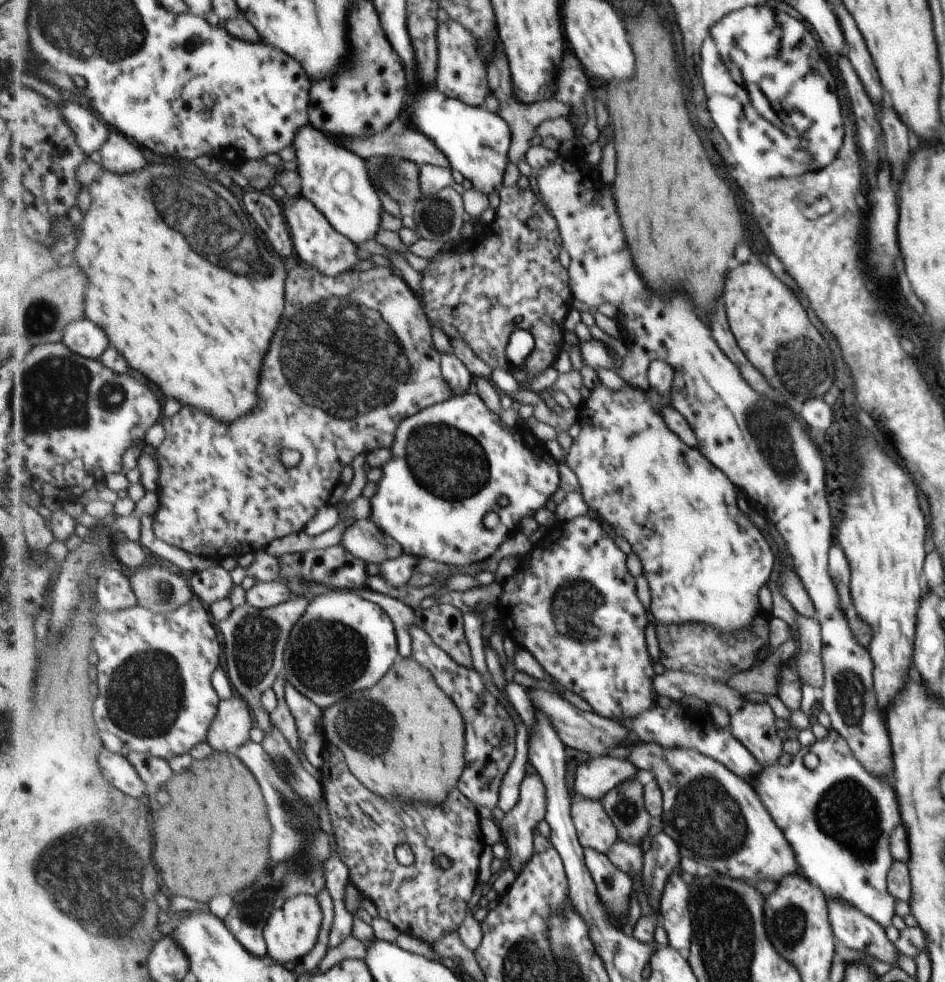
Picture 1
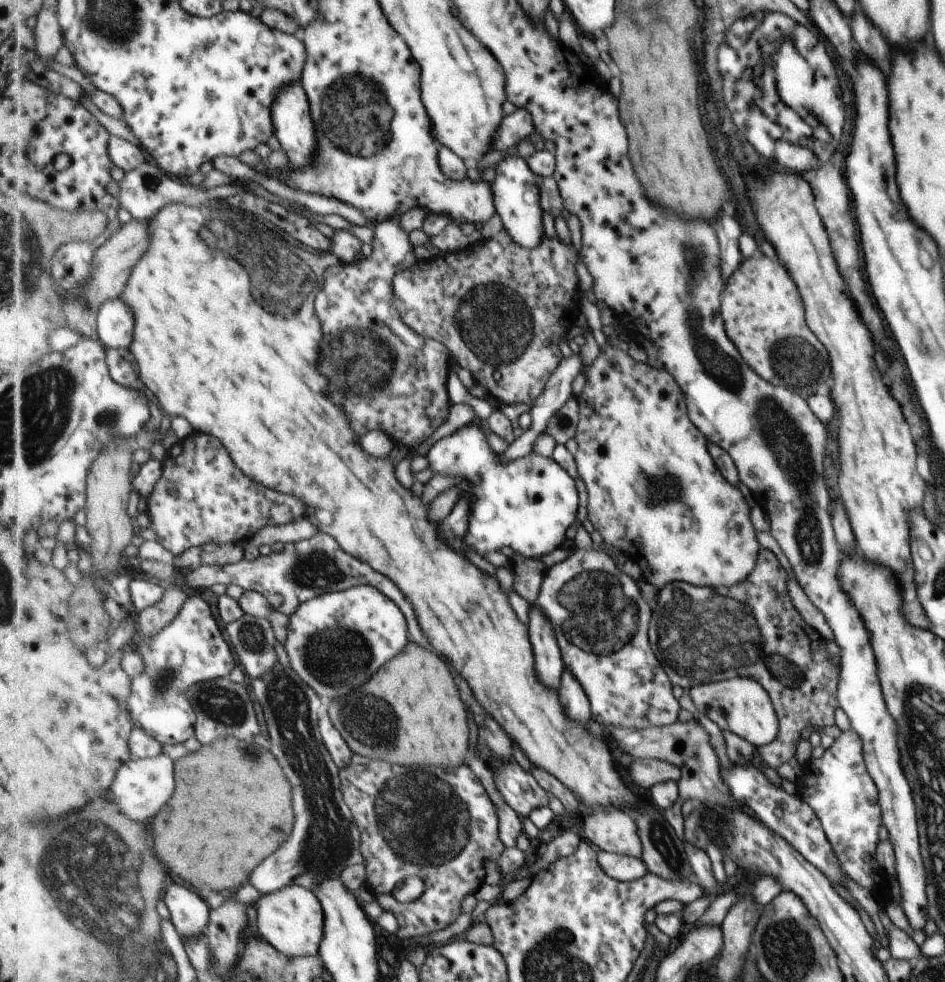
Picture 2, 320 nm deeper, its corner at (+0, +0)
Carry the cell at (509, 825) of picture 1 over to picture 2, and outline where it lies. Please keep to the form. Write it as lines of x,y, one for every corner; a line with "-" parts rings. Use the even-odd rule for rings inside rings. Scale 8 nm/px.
569,668
563,672
563,684
561,684
561,702
567,708
569,716
581,724
589,724
591,720
591,700
581,686
581,682
575,678

